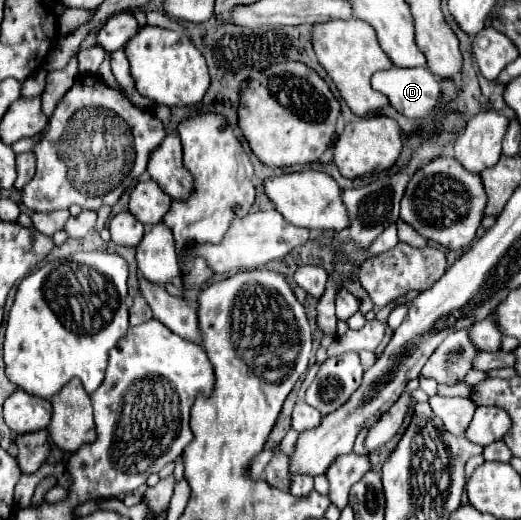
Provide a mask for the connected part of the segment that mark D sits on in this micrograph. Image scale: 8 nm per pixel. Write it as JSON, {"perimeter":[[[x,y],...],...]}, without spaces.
{"perimeter":[[[390,67],[372,75],[372,89],[384,93],[390,105],[406,117],[426,117],[438,103],[438,77],[426,67]]]}

